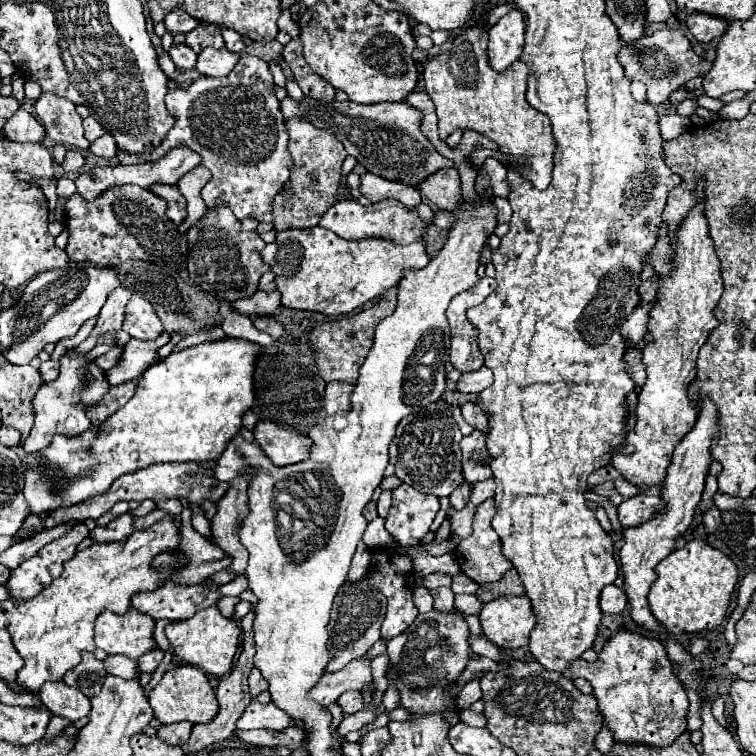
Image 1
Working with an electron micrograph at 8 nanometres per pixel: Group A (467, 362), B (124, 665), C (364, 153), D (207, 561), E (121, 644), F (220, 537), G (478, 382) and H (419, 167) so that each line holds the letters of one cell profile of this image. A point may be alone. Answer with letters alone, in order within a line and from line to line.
A
B
C H
D
E
F
G

